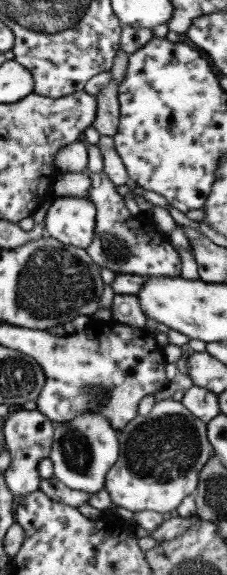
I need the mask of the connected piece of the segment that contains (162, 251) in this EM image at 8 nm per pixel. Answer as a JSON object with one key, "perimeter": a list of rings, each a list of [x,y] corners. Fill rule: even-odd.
{"perimeter":[[[102,171],[90,173],[90,182],[87,198],[95,205],[95,222],[93,240],[90,240],[91,244],[84,251],[91,260],[101,269],[110,270],[115,275],[179,277],[179,254],[168,237],[161,235],[148,217],[130,216],[123,198]]]}

